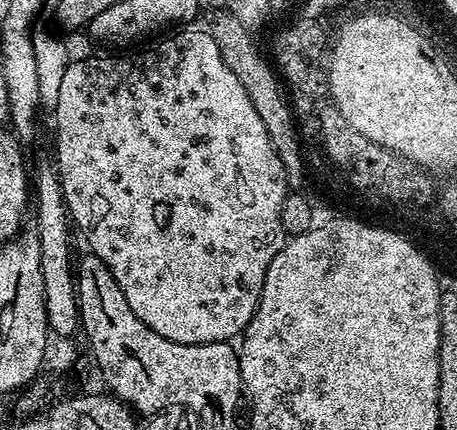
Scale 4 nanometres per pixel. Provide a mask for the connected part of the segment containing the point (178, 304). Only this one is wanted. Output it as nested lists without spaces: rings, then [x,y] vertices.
[[[196,27],[181,28],[179,31],[173,32],[176,33],[173,37],[168,37],[165,41],[150,46],[149,49],[140,49],[137,53],[124,51],[121,52],[124,53],[121,57],[84,57],[81,61],[69,60],[66,76],[62,78],[62,87],[58,90],[58,107],[54,114],[54,120],[56,120],[56,161],[54,160],[54,168],[60,174],[62,191],[68,204],[68,215],[72,218],[73,226],[78,230],[79,236],[81,233],[88,240],[88,245],[92,248],[89,249],[91,256],[102,259],[102,263],[106,263],[106,267],[110,267],[110,275],[114,275],[114,279],[118,279],[118,287],[122,287],[122,295],[126,295],[126,303],[130,303],[130,311],[134,311],[134,315],[138,315],[138,319],[142,319],[142,323],[146,323],[146,327],[150,327],[150,331],[158,331],[158,335],[162,335],[162,339],[170,339],[174,343],[186,343],[187,345],[201,345],[202,343],[218,343],[219,341],[231,342],[232,337],[239,338],[243,334],[244,328],[250,323],[250,319],[260,302],[266,271],[270,267],[270,259],[274,259],[274,255],[278,255],[278,251],[284,246],[286,240],[286,234],[282,227],[282,203],[287,199],[290,192],[290,186],[288,186],[290,178],[288,172],[284,170],[282,159],[278,159],[278,151],[274,151],[274,147],[270,143],[270,135],[266,135],[266,126],[262,124],[261,116],[254,111],[254,106],[245,88],[242,87],[242,83],[223,62],[222,55],[218,51],[218,44],[212,38],[211,32],[207,28],[192,28]]]

